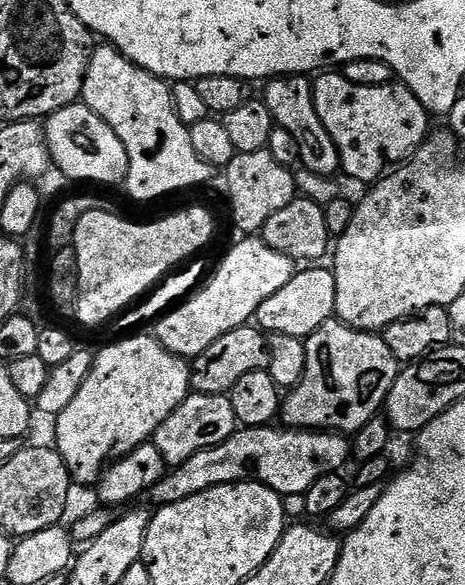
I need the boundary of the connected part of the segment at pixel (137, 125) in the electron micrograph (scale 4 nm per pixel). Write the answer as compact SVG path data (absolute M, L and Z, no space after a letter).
M105 42L94 47L87 66L81 100L91 111L99 114L99 118L103 118L103 122L107 122L115 134L119 134L119 142L123 142L123 150L127 150L129 163L123 188L124 191L129 191L133 200L157 200L160 196L169 196L184 188L197 188L215 176L211 165L203 162L199 154L195 154L195 146L191 146L189 126L180 121L170 89L170 85L160 76L153 76L147 70L135 66L112 44Z

